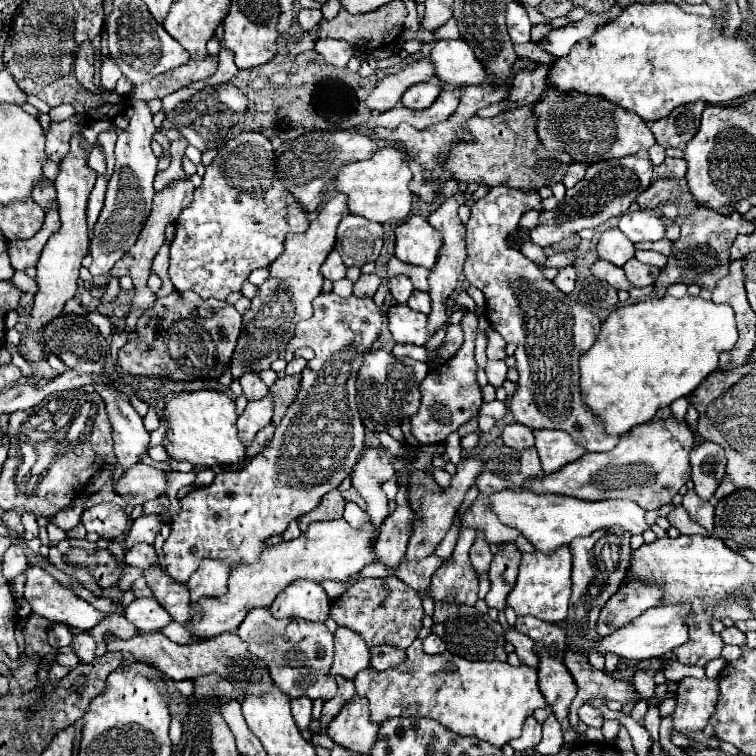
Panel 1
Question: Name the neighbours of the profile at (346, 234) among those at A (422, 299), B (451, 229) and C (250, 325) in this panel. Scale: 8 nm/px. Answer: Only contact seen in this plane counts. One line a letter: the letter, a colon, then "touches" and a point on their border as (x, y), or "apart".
A: apart
B: apart
C: touches (336, 230)

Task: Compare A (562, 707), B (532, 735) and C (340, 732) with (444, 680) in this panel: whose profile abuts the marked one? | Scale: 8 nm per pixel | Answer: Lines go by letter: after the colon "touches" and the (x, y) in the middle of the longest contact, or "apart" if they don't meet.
A: touches (540, 689)
B: touches (521, 729)
C: touches (368, 708)

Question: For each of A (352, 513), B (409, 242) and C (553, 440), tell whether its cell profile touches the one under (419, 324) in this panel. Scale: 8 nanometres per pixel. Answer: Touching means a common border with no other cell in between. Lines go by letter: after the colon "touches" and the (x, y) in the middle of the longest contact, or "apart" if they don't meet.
A: apart
B: apart
C: apart

